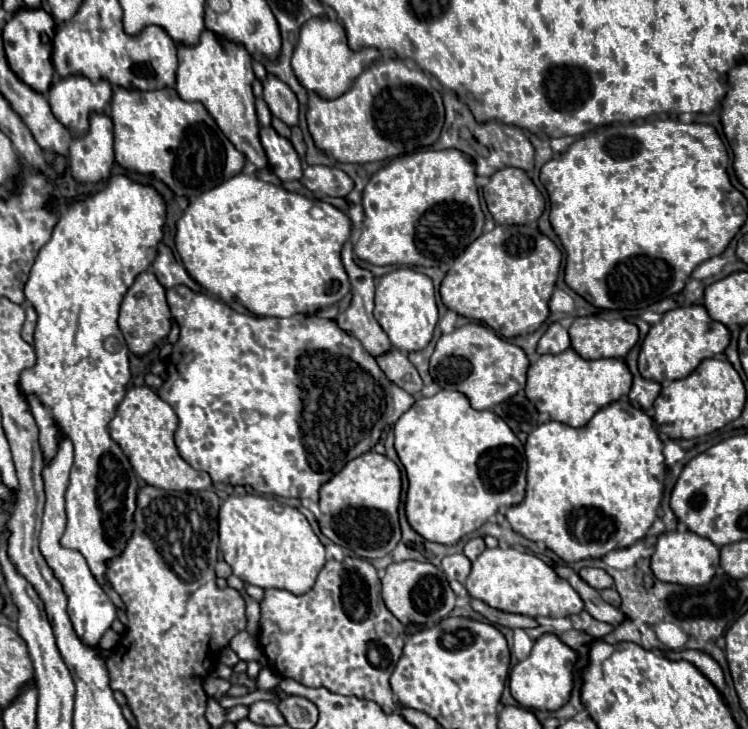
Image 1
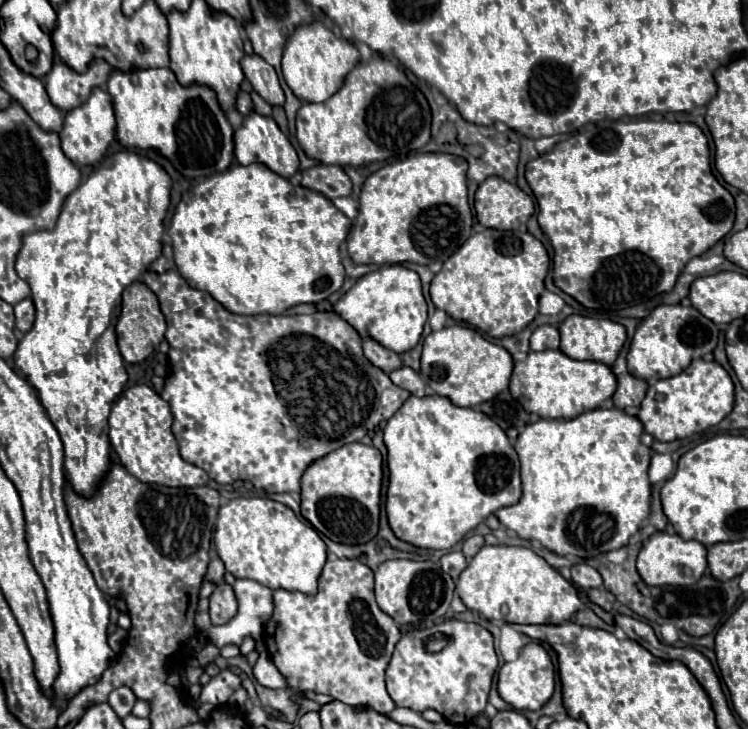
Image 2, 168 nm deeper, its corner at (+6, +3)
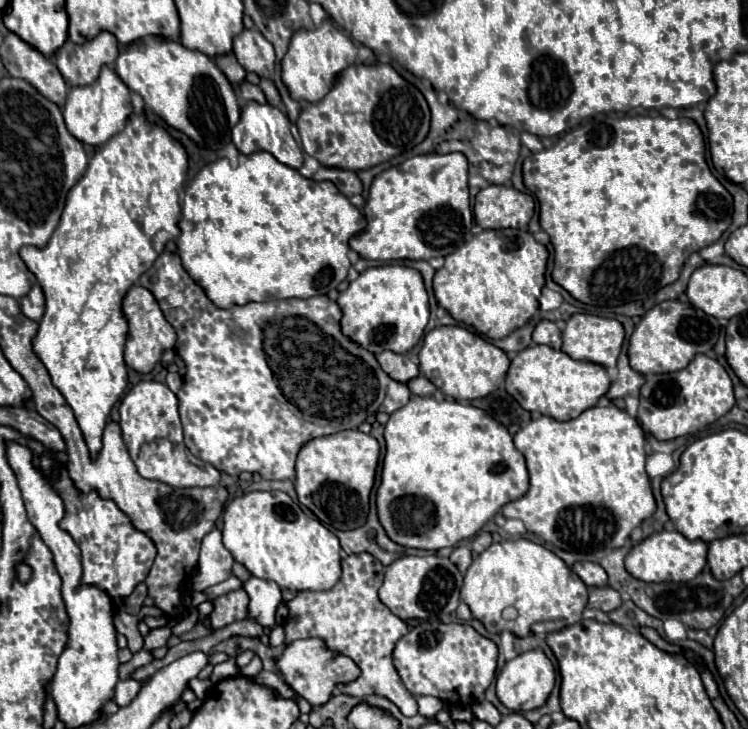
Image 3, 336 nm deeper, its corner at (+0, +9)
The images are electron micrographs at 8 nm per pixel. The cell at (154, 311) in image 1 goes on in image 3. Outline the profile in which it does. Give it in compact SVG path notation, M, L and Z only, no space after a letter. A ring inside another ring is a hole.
M133 285L123 299L123 315L129 321L129 341L125 351L125 363L139 373L149 373L161 359L161 353L175 345L175 331L163 317L153 293L141 285Z

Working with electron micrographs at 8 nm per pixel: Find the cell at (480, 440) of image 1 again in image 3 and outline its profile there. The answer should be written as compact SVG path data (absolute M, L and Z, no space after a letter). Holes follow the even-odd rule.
M411 397L411 401L397 409L389 421L385 423L385 441L387 441L387 453L385 453L385 459L383 459L383 473L381 473L381 485L377 489L377 513L379 513L379 521L381 525L385 527L387 535L399 543L399 545L405 545L405 547L417 547L417 549L443 549L443 547L453 547L455 543L459 543L461 539L467 539L467 537L473 537L505 503L509 501L515 501L519 497L523 497L529 489L529 475L527 475L527 467L525 467L525 457L523 453L513 445L513 437L509 435L507 427L501 425L499 421L495 421L487 411L483 409L477 409L473 405L463 405L463 403L457 403L453 399L445 399L445 401L437 401L433 397ZM413 501L419 501L419 503L431 503L435 511L399 511L399 509L405 509L403 505L405 503L413 503Z

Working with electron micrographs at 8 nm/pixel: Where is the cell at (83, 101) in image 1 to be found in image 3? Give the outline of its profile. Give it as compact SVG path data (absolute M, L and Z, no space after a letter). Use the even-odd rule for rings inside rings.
M111 33L97 35L91 43L75 45L67 41L55 53L53 61L71 87L83 87L95 83L105 63L115 63L119 55L117 39Z

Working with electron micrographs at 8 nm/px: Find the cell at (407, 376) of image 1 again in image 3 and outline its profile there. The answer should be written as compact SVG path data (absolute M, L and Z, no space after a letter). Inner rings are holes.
M419 375L419 377L411 379L407 385L409 385L413 395L433 395L437 391L437 387L425 375Z

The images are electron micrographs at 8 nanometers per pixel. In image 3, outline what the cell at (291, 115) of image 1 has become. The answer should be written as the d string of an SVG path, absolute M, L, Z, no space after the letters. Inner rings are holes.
M245 29L237 35L233 39L233 49L243 69L253 71L259 77L267 77L267 73L275 71L275 49L257 29Z

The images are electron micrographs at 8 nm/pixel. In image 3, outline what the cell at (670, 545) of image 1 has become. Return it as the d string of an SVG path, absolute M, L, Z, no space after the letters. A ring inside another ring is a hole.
M659 531L643 539L639 545L635 545L629 555L625 557L627 571L635 575L637 579L643 579L647 583L663 583L663 581L691 581L697 577L705 563L707 563L707 543L695 539L687 539L679 531Z

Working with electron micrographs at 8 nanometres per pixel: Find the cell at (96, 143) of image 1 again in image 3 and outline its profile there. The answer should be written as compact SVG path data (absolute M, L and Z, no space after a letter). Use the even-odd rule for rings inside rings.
M103 67L99 79L93 85L87 87L71 87L67 101L63 105L63 117L67 123L69 133L87 145L99 147L107 143L113 135L123 131L127 125L129 117L133 115L133 103L131 103L131 93L127 85L117 77L117 73L109 67Z

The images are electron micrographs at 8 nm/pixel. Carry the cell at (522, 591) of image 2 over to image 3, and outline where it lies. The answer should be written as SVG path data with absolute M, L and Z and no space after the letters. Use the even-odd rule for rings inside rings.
M515 539L489 545L471 563L461 587L461 599L489 633L515 631L515 635L525 637L529 633L559 631L581 621L587 605L587 585L543 545Z

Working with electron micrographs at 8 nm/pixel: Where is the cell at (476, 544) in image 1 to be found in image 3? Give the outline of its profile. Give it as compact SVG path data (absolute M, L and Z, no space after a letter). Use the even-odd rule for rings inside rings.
M481 531L481 533L473 539L473 543L471 543L471 551L473 551L473 555L479 555L479 553L485 551L489 545L491 545L491 533Z

